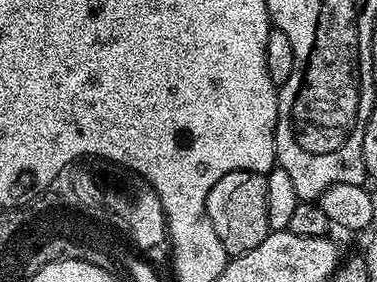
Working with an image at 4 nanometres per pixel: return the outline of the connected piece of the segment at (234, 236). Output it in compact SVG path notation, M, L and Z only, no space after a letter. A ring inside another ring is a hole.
M236 171L215 181L215 189L207 197L207 217L215 225L219 241L223 241L226 256L242 255L269 235L267 221L267 181L260 171Z

